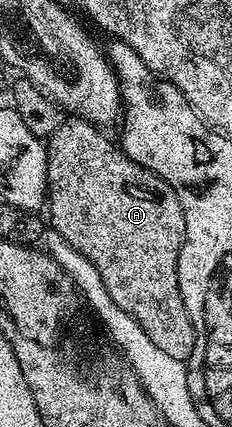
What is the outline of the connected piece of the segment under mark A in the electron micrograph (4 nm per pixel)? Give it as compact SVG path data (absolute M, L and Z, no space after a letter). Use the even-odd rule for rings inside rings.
M69 115L67 118L61 119L58 130L54 130L54 134L46 137L46 147L48 149L46 213L48 212L49 217L47 216L47 219L50 221L51 231L53 228L69 244L69 249L72 252L82 254L82 258L90 258L90 262L94 262L94 266L102 278L102 286L106 286L106 294L110 294L110 298L114 298L114 302L118 302L118 306L122 306L122 310L126 310L126 314L130 314L135 318L138 326L142 326L142 330L146 330L150 342L154 342L154 346L158 346L158 350L164 351L165 354L172 352L173 358L187 362L194 350L196 335L194 334L194 326L188 328L190 314L182 302L182 294L178 286L178 258L180 257L180 245L184 243L184 231L186 230L186 218L182 214L182 202L178 202L178 194L161 176L155 176L149 168L144 168L138 162L134 162L130 156L126 155L125 152L121 152L113 141L111 144L100 132L103 131L97 125L85 120L84 117Z

